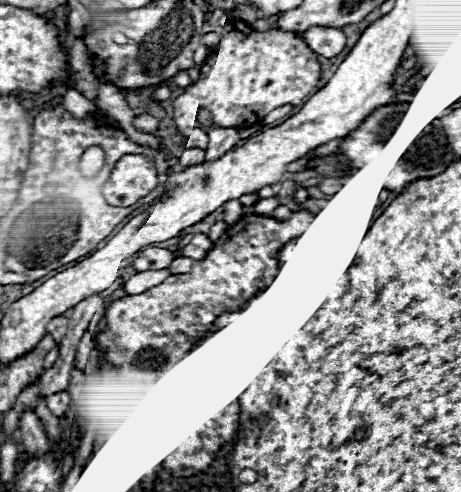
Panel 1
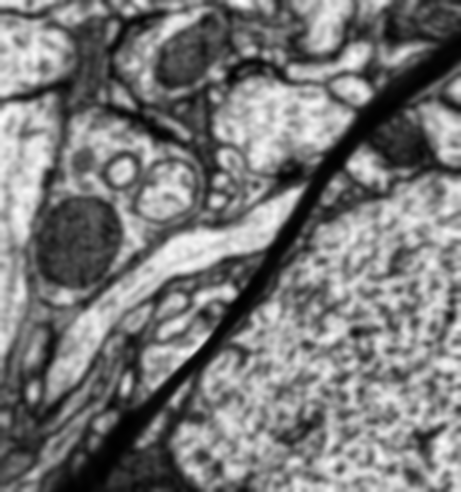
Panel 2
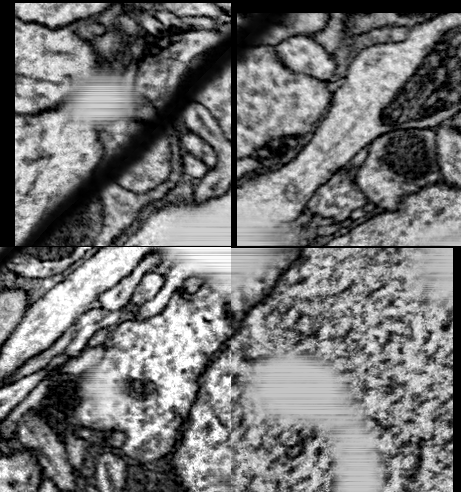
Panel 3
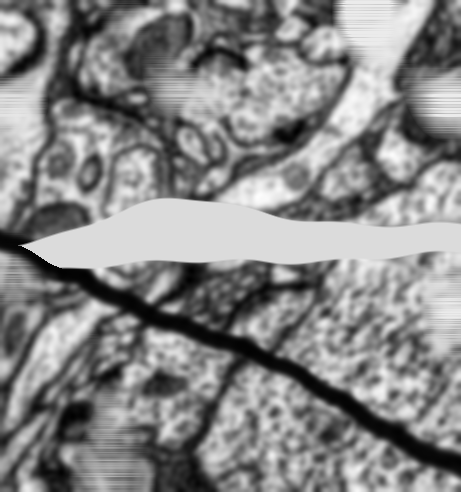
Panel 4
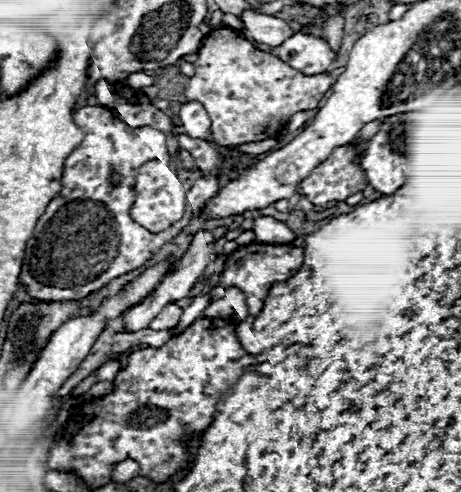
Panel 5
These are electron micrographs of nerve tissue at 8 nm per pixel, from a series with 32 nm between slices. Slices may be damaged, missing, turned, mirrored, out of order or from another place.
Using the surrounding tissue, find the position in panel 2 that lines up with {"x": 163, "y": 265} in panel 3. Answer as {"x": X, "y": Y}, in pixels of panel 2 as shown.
{"x": 186, "y": 286}

